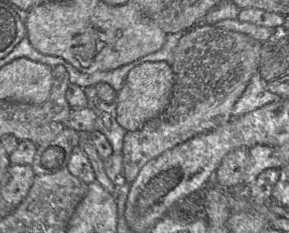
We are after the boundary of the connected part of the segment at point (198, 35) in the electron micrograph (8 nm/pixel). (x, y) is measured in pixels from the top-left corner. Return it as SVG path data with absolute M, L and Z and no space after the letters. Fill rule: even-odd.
M202 25L190 28L174 48L174 84L168 106L140 129L125 134L122 177L130 184L150 160L230 121L236 101L258 71L262 42L236 31Z

